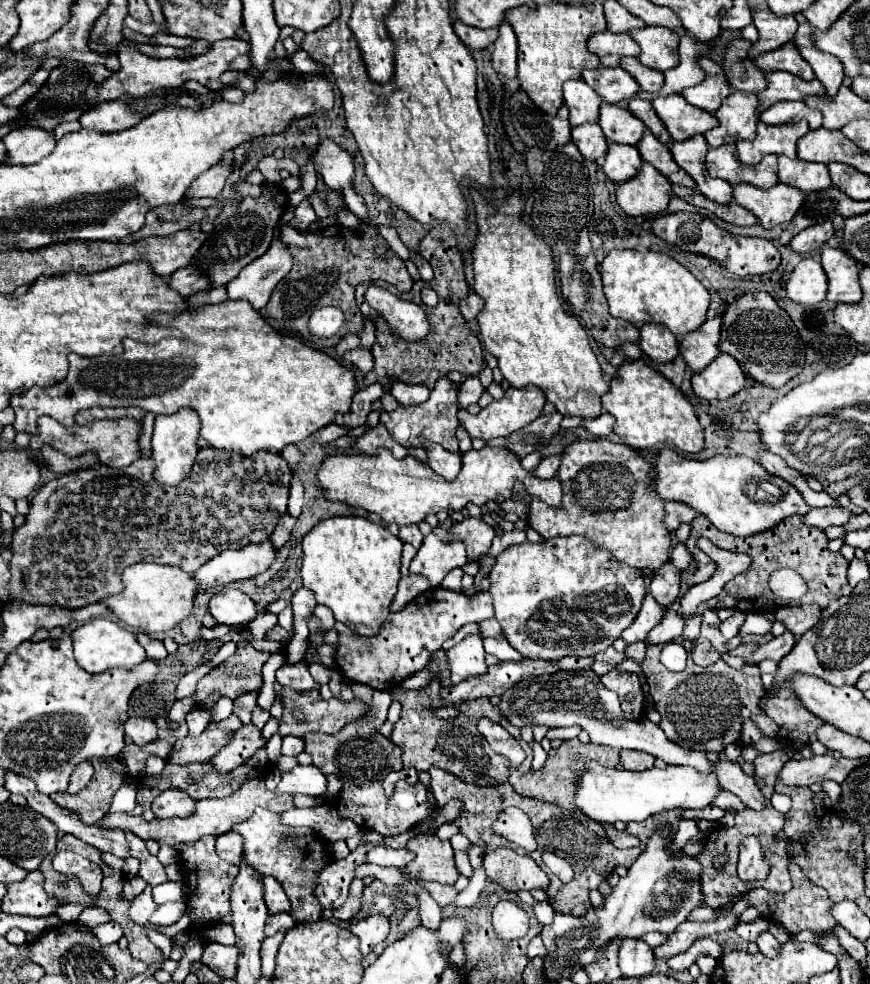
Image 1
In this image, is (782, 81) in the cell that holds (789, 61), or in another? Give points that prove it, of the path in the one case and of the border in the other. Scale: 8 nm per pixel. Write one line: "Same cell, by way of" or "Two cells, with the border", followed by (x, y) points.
Two cells, with the border (765, 75), (776, 71), (785, 71), (790, 72), (791, 74), (794, 74), (795, 76), (798, 76), (799, 78), (802, 78), (806, 81), (816, 79)

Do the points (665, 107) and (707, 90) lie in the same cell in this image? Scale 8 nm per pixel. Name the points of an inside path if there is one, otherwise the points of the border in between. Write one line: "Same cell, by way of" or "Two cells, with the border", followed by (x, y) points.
Two cells, with the border (682, 94), (689, 104), (714, 114)

